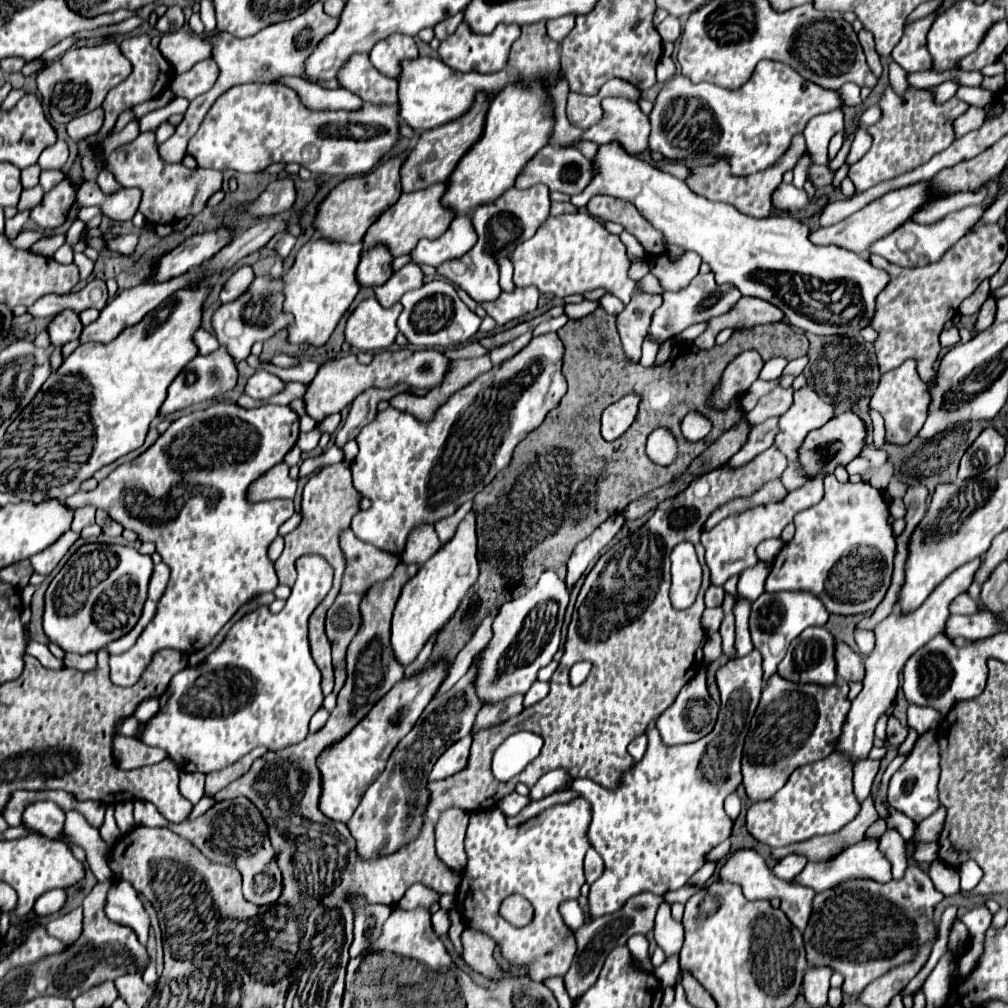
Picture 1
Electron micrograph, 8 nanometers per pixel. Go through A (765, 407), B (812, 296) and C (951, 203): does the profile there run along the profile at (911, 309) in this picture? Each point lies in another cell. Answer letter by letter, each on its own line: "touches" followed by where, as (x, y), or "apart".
A: apart
B: touches (882, 289)
C: apart

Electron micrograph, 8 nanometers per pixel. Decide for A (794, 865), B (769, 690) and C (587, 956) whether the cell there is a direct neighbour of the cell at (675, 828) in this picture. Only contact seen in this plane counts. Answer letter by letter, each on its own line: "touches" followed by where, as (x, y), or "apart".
A: apart
B: touches (747, 732)
C: touches (627, 900)

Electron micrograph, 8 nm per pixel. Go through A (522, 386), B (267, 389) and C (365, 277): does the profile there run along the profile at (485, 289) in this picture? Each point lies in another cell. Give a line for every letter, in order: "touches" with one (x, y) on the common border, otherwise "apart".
A: apart
B: apart
C: apart

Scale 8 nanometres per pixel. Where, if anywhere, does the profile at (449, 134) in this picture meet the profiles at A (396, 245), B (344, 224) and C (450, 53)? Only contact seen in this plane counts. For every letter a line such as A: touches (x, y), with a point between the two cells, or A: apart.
A: touches (424, 188)
B: touches (399, 173)
C: apart

